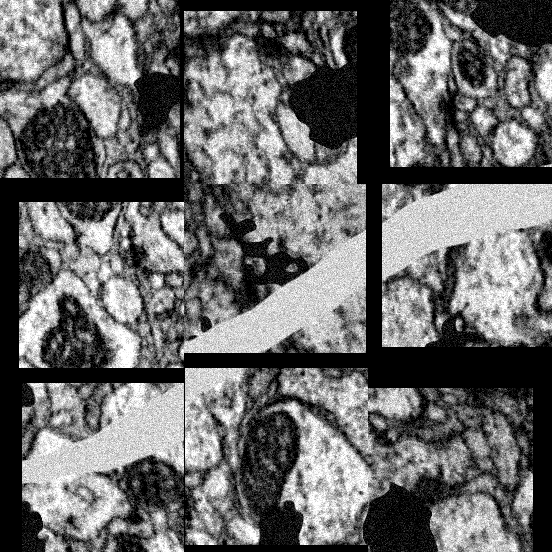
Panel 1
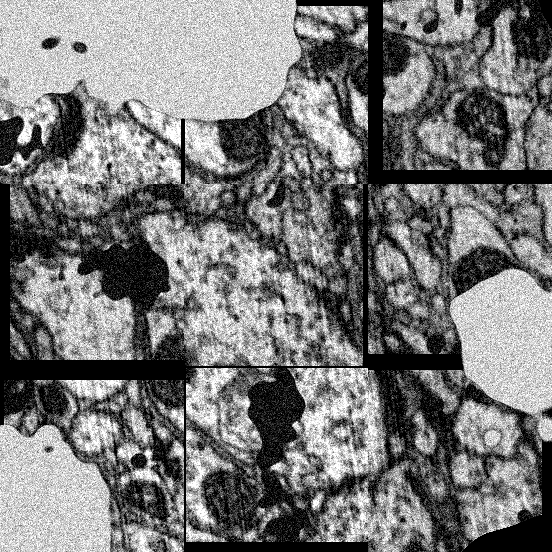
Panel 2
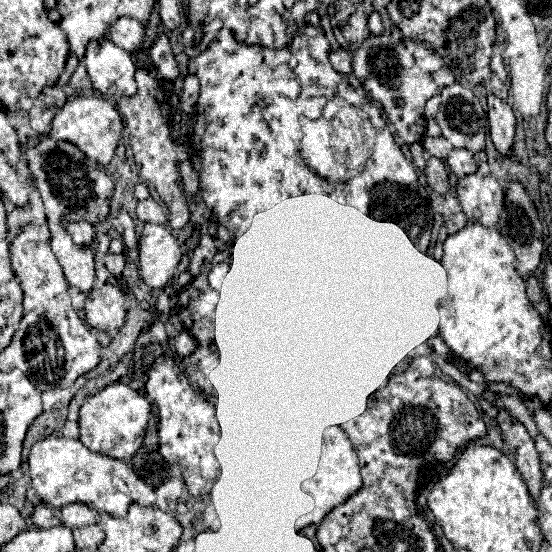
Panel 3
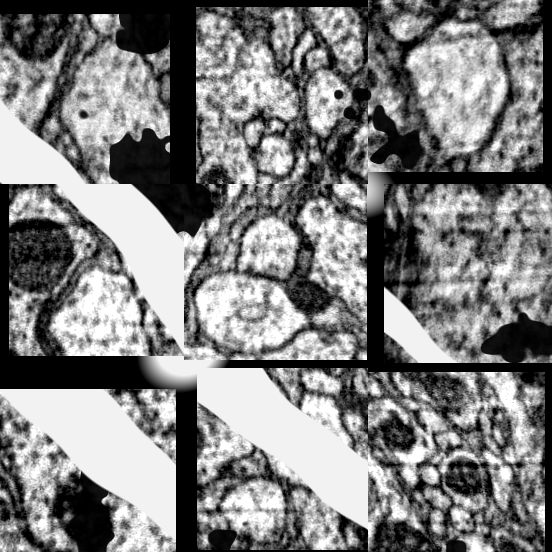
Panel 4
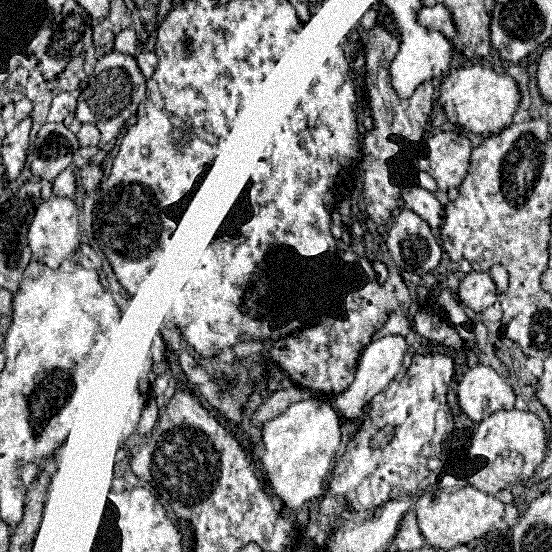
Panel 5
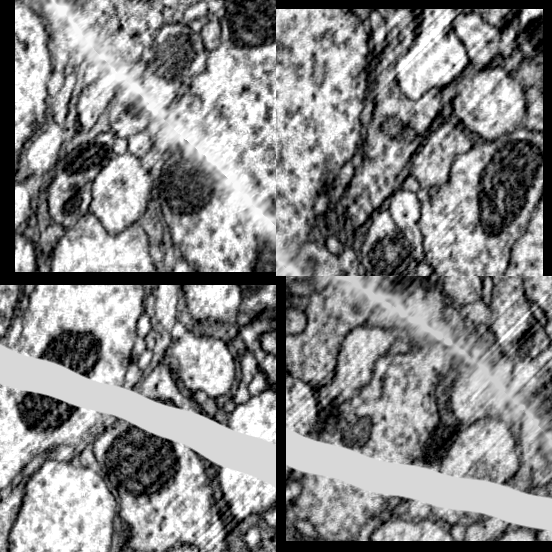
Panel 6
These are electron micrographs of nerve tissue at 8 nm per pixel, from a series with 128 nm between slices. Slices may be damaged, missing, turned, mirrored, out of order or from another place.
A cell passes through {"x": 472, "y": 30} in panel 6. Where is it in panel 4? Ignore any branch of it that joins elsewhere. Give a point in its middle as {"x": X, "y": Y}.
{"x": 320, "y": 382}

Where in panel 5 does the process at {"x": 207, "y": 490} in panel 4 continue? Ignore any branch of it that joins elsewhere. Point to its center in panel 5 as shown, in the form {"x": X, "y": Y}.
{"x": 515, "y": 71}

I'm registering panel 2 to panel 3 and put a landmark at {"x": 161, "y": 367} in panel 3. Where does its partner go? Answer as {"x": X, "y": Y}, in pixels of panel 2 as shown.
{"x": 357, "y": 161}

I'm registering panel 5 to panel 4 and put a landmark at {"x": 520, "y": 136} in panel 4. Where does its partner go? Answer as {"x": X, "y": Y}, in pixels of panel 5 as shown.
{"x": 249, "y": 522}

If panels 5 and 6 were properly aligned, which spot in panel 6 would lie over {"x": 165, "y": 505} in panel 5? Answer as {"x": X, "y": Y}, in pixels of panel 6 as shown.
{"x": 110, "y": 492}

